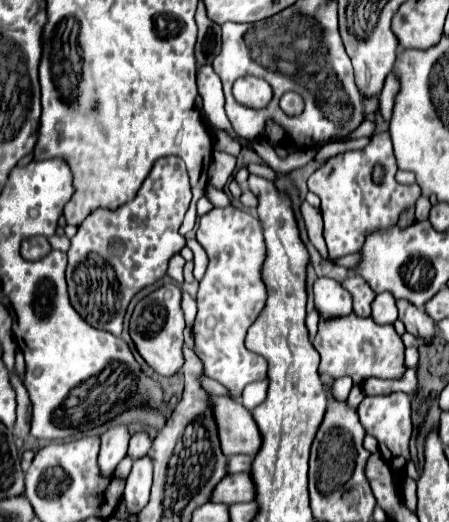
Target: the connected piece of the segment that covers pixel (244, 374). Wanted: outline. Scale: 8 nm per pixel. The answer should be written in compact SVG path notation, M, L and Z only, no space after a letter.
M234 206L212 208L208 214L200 216L196 240L202 244L202 248L206 250L206 254L210 258L208 270L206 270L206 274L200 282L200 290L198 290L198 316L194 322L196 354L204 362L204 374L208 378L218 380L222 386L226 386L230 390L230 394L238 400L242 390L246 388L246 384L264 380L268 374L268 362L262 356L248 352L244 348L246 330L250 328L250 324L256 322L256 316L264 310L264 304L268 298L268 290L262 280L262 266L266 260L266 244L264 244L264 236L262 236L262 226L260 226L258 218L252 216L252 220L250 220L248 212L238 210Z

